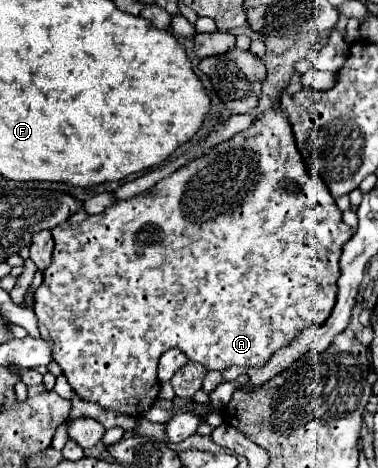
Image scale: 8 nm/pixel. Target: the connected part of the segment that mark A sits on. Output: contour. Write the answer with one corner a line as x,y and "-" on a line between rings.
274,106
264,116
256,118
256,122
248,130
238,132
230,140
214,146
210,154
192,160
188,166
160,180
148,192
116,202
110,208
106,208
102,214
88,216
80,224
72,224
72,222
58,224
52,230
52,236
56,242
54,256
50,266
44,270
44,282
34,296
36,300
34,312
38,316
40,336
54,344
52,358
60,364
68,384
78,394
78,398
100,404
106,410
118,410
128,416
136,416
136,414
140,416
158,398
156,368
158,368
158,358
166,350
180,348
188,356
188,360
200,362
206,370
222,372
230,366
262,366
278,348
288,344
292,336
296,336
298,332
302,332
312,324
322,324
330,316
336,304
336,292
338,292
336,280
340,276
340,268
338,268
340,248
344,242
348,242
348,238
352,238
352,228
344,224
342,212
338,210
324,180
308,174
308,168
296,148
288,118
284,116
280,106

